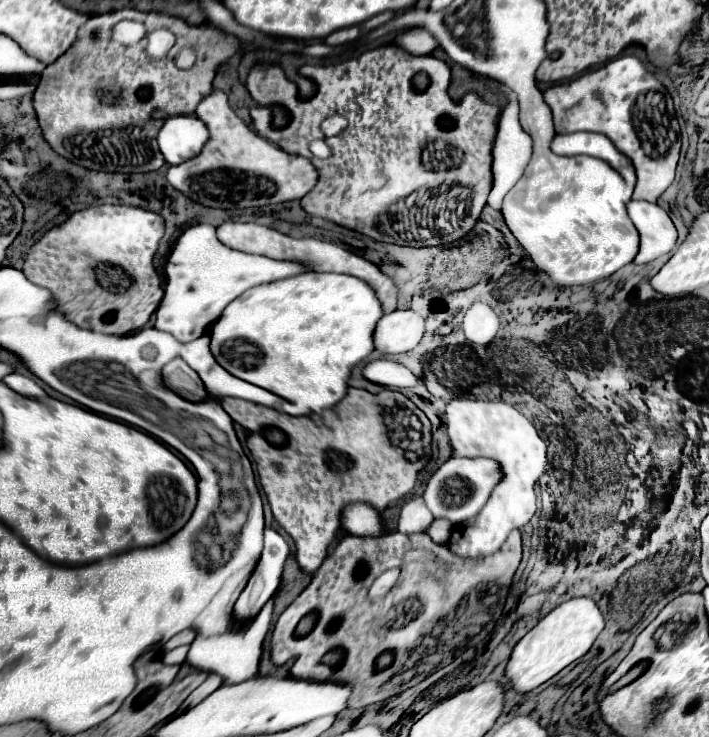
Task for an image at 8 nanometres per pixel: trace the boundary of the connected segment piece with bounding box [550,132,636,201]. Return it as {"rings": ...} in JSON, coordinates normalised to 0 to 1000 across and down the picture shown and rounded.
{"rings":[[[814,179],[807,182],[783,182],[776,202],[784,210],[795,210],[795,213],[807,213],[807,210],[832,210],[832,213],[843,213],[855,221],[860,221],[883,246],[883,273],[889,273],[891,259],[897,254],[897,232],[891,218],[872,205],[872,199],[858,191],[855,183],[843,183],[838,179]]]}

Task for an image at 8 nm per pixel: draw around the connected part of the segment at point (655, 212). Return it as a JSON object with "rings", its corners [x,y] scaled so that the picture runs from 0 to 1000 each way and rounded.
{"rings":[[[889,273],[886,292],[903,316],[903,341],[894,357],[917,357],[939,346],[953,332],[953,308],[928,275]]]}

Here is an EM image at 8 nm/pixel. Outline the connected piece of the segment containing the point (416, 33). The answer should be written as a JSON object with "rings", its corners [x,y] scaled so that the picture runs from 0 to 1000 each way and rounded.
{"rings":[[[583,35],[580,41],[563,49],[559,53],[559,61],[573,66],[575,72],[581,72],[587,77],[604,77],[604,75],[609,75],[621,64],[618,56],[601,39],[592,35]]]}

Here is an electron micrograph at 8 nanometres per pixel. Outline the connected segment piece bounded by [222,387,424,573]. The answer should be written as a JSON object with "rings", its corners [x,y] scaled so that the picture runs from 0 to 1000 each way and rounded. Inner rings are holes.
{"rings":[[[494,525],[485,544],[480,544],[474,552],[457,558],[457,563],[449,563],[440,569],[426,566],[429,582],[412,582],[412,569],[406,569],[406,566],[403,569],[395,566],[392,574],[389,574],[389,569],[381,569],[381,563],[372,569],[372,558],[381,560],[381,555],[375,555],[372,550],[344,544],[344,541],[316,539],[313,552],[330,571],[344,577],[347,582],[355,582],[355,588],[350,590],[350,609],[364,631],[361,636],[364,636],[370,664],[381,680],[389,707],[417,737],[417,758],[420,758],[426,775],[437,775],[437,777],[446,775],[463,756],[463,742],[482,723],[480,696],[482,696],[485,685],[513,680],[513,682],[528,685],[528,691],[542,693],[547,685],[573,674],[584,664],[590,642],[598,636],[595,628],[573,626],[567,609],[556,607],[547,598],[544,577],[542,577],[533,547],[525,533],[511,531],[511,528]]]}

